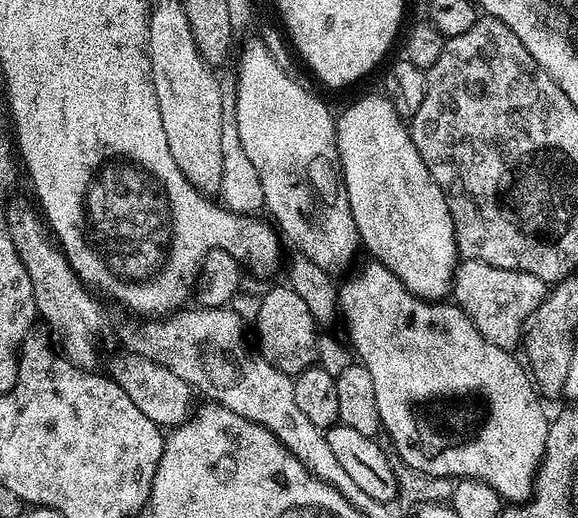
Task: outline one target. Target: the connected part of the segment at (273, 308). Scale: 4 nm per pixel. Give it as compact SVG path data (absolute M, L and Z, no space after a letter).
M281 286L281 288L270 289L260 300L256 320L256 336L260 339L258 351L278 370L294 378L302 370L313 367L317 363L318 321L310 314L310 306L306 306L306 302L298 298L293 288Z

